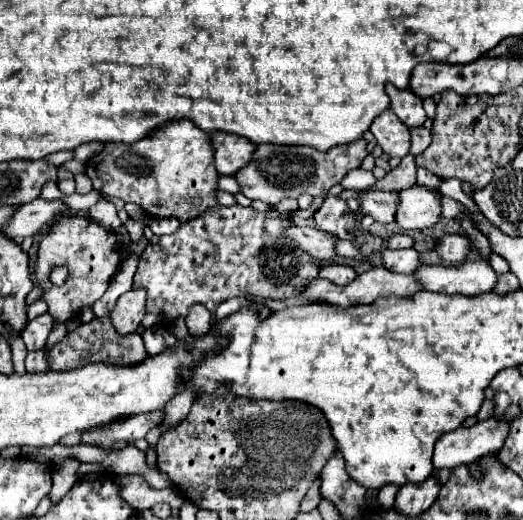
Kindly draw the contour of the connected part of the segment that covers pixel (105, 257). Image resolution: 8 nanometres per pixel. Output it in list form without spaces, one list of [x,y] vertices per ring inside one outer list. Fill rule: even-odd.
[[[61,217],[41,239],[37,251],[37,263],[35,263],[37,283],[43,287],[41,299],[49,307],[47,313],[59,323],[65,323],[73,319],[81,309],[93,307],[93,303],[107,291],[119,265],[121,265],[121,257],[113,231],[107,231],[99,227],[95,221],[89,221],[85,217],[81,219]],[[57,267],[65,267],[69,271],[69,277],[65,279],[63,285],[55,285],[49,279],[51,271]]]

